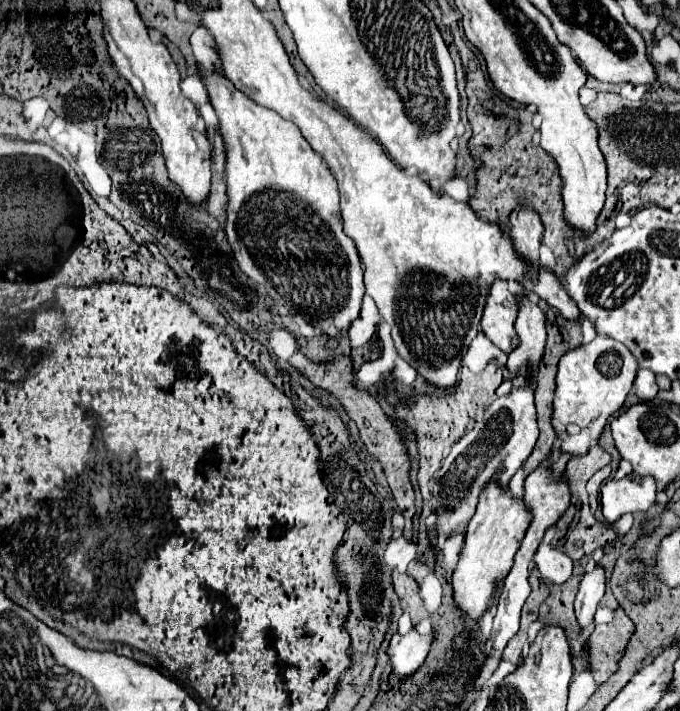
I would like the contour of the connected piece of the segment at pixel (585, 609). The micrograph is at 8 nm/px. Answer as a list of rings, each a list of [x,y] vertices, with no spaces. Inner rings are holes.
[[[594,565],[594,569],[584,573],[580,581],[580,589],[578,589],[574,607],[576,607],[576,619],[580,627],[584,629],[594,627],[594,613],[604,595],[604,583],[606,583],[606,573],[602,565]]]

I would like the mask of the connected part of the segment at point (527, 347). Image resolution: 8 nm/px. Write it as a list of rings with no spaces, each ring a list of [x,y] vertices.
[[[524,295],[518,303],[518,317],[516,317],[516,333],[520,345],[508,355],[506,363],[510,373],[526,377],[530,373],[530,367],[538,369],[546,345],[544,319],[546,315],[542,313],[542,309],[536,303],[532,303],[528,295]]]

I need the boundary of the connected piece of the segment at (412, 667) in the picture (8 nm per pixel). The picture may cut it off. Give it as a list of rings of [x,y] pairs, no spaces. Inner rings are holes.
[[[410,629],[406,635],[394,633],[388,647],[394,673],[410,675],[412,671],[416,671],[424,663],[432,641],[434,641],[434,631],[430,631],[428,635],[420,635],[416,629]]]

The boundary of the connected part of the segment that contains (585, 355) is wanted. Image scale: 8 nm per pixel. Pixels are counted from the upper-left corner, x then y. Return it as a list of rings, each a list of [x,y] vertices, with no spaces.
[[[596,337],[594,341],[570,349],[558,365],[554,417],[552,425],[560,437],[564,453],[584,455],[590,449],[590,439],[600,437],[610,415],[614,415],[626,401],[636,379],[638,363],[622,343],[610,337]]]

